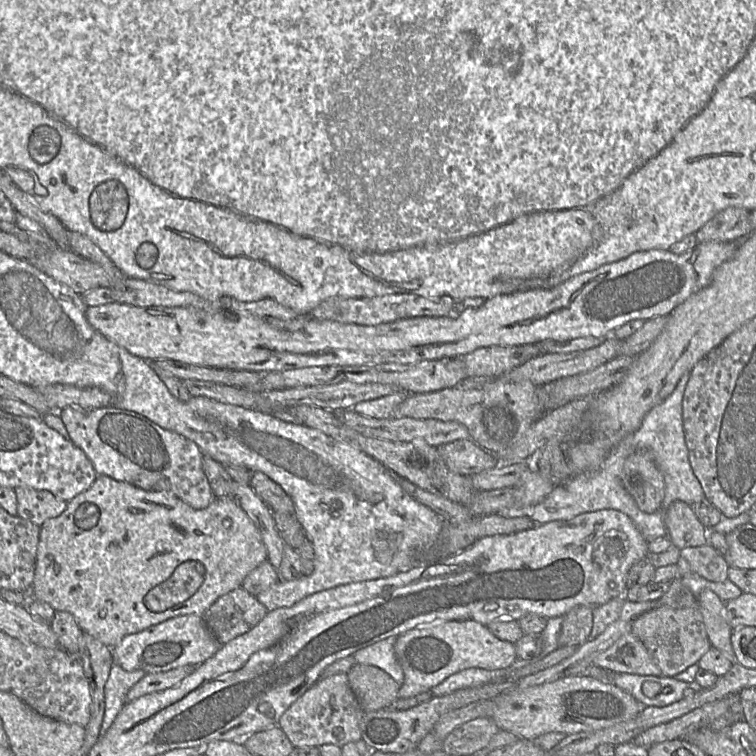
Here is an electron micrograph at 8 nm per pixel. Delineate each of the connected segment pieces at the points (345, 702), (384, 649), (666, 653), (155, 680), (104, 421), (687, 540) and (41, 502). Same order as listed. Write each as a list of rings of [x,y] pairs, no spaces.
[[[335,674],[320,678],[281,716],[281,728],[295,748],[320,747],[334,744],[343,747],[349,742],[362,740],[359,728],[364,715],[355,694],[351,690],[347,674]]]
[[[389,637],[353,654],[356,664],[371,665],[386,672],[401,686],[404,683],[404,672],[395,654],[397,637]]]
[[[697,602],[688,608],[660,607],[646,611],[633,620],[630,632],[645,645],[663,676],[675,677],[697,664],[712,647]]]
[[[196,666],[178,667],[166,672],[146,674],[127,693],[127,702],[171,688],[187,677]]]
[[[108,406],[91,411],[65,407],[58,412],[69,440],[91,461],[98,475],[147,491],[166,491],[191,508],[201,510],[215,498],[202,468],[200,448],[183,436],[161,428],[132,411]]]
[[[681,500],[670,504],[665,512],[667,537],[676,547],[698,547],[708,543],[708,530],[699,521],[691,505]]]
[[[18,487],[14,490],[17,497],[17,516],[39,527],[46,520],[61,515],[67,507],[67,502],[46,490],[30,487]]]

